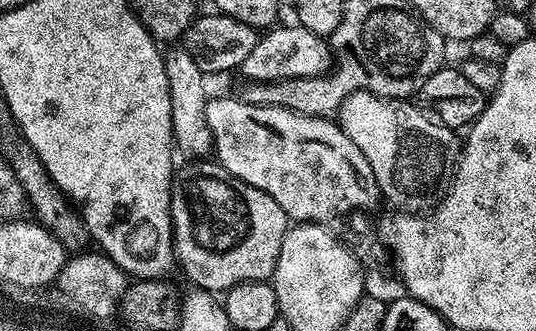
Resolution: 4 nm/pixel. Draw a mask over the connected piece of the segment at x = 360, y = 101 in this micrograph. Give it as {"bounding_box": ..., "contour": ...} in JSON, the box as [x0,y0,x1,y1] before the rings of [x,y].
{"bounding_box":[336,89,460,213],"contour":[[[361,89],[348,95],[338,108],[336,120],[341,125],[344,135],[360,147],[360,155],[368,159],[368,167],[372,167],[372,175],[378,184],[379,194],[395,205],[395,210],[407,213],[420,213],[429,210],[439,200],[440,190],[448,177],[446,164],[453,162],[460,153],[460,141],[455,130],[447,125],[441,125],[425,109],[419,107],[413,100],[396,97],[381,97]]]}

